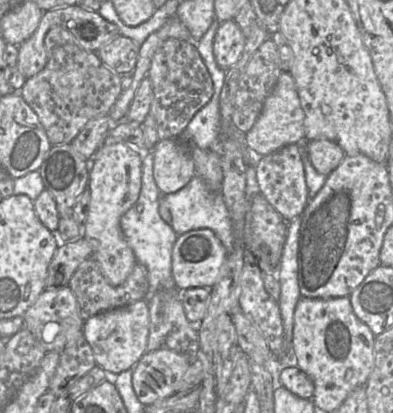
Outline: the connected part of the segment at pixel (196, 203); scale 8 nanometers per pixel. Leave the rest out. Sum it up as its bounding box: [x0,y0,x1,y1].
[160,178,233,251]

